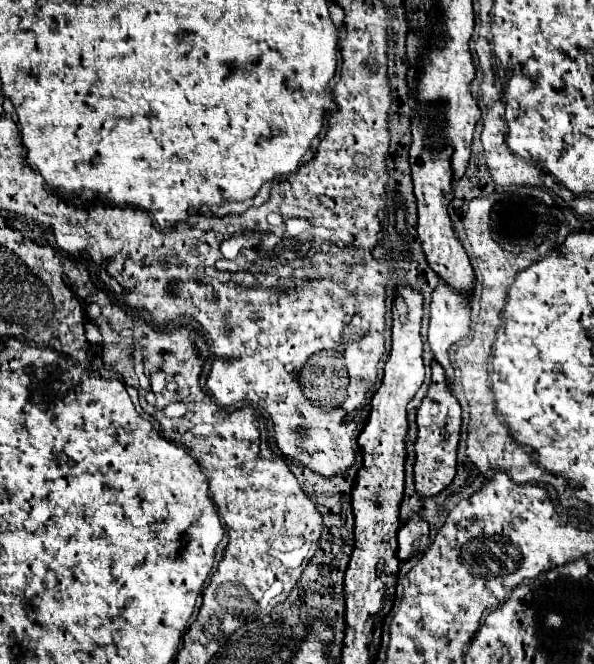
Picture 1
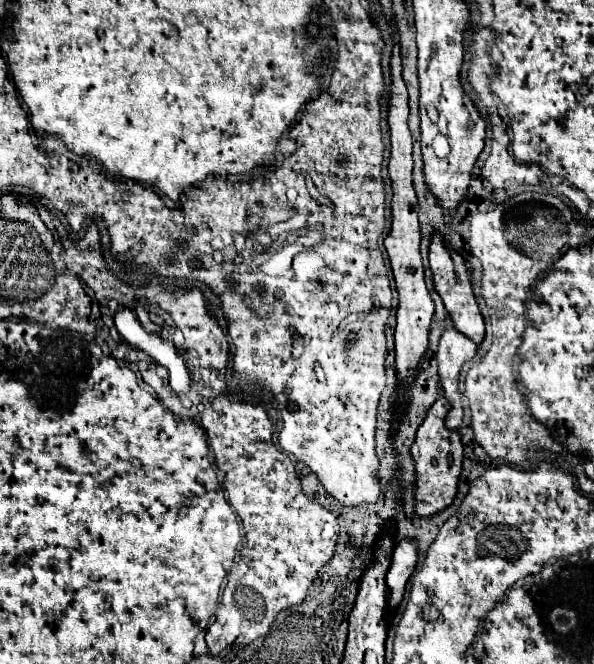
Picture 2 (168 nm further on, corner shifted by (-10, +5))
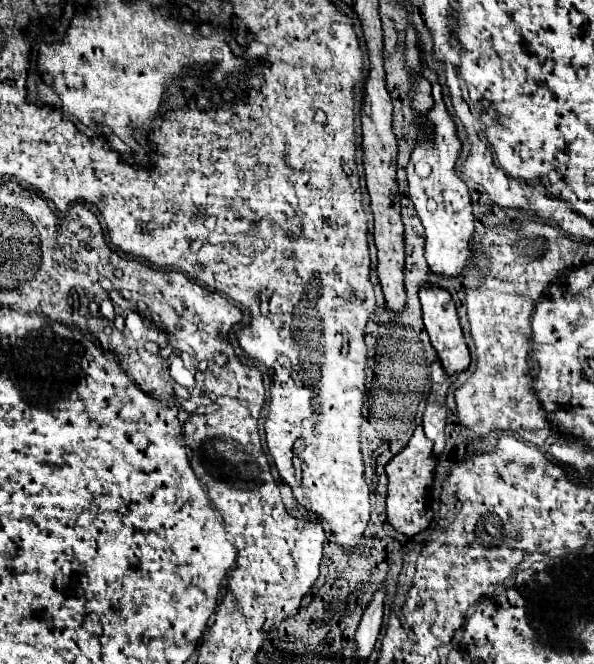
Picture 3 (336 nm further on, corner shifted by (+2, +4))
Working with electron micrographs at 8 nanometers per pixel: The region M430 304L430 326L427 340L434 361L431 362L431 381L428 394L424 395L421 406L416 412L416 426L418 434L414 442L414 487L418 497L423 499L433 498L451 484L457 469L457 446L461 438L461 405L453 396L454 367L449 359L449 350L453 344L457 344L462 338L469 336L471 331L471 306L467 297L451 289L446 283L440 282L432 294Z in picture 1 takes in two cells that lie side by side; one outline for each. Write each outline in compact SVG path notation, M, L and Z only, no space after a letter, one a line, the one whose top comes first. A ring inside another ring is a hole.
M440 282L432 294L432 300L430 304L430 326L428 329L427 340L431 352L433 352L434 359L439 362L439 364L444 368L445 377L447 380L448 389L452 391L454 388L454 367L451 365L451 360L449 359L449 350L453 344L457 344L462 338L469 336L471 331L471 306L467 297L462 295L461 292L457 292L451 289L446 283Z
M438 361L431 362L431 381L428 394L424 395L416 412L418 434L414 442L414 487L418 497L433 498L451 484L457 469L457 446L461 438L461 405L448 389L444 368Z

